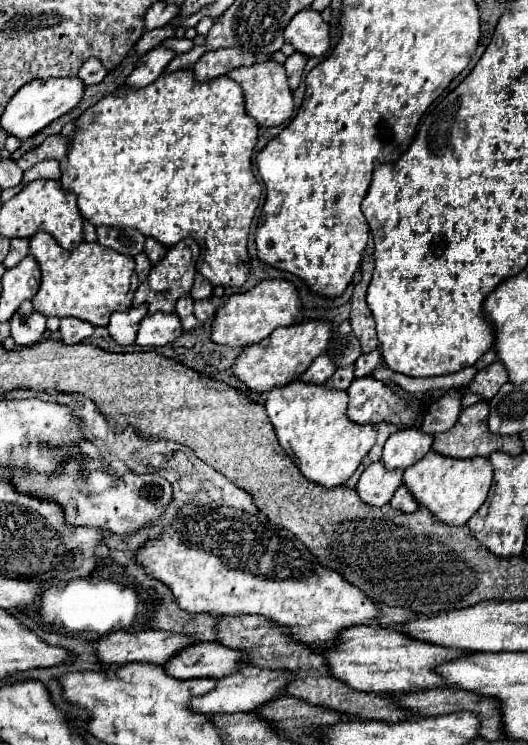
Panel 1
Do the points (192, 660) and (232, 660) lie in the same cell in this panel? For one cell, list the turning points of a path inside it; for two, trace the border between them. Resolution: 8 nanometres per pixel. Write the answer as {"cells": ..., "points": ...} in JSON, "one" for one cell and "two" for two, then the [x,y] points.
{"cells":"one","points":[[199,650]]}

